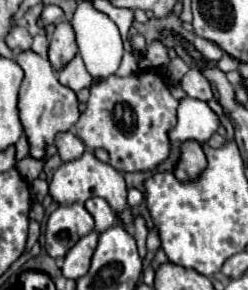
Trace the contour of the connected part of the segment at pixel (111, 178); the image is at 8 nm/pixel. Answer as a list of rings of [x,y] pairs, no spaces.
[[[85,150],[81,158],[71,160],[71,162],[63,162],[61,168],[57,168],[57,172],[53,174],[53,180],[49,184],[49,194],[53,196],[53,200],[57,204],[73,204],[77,200],[85,202],[87,198],[101,196],[123,218],[125,224],[133,224],[131,208],[127,206],[127,186],[125,186],[125,180],[121,176],[121,172],[117,172],[111,164],[105,164],[105,162],[97,160],[97,156],[89,150]]]

